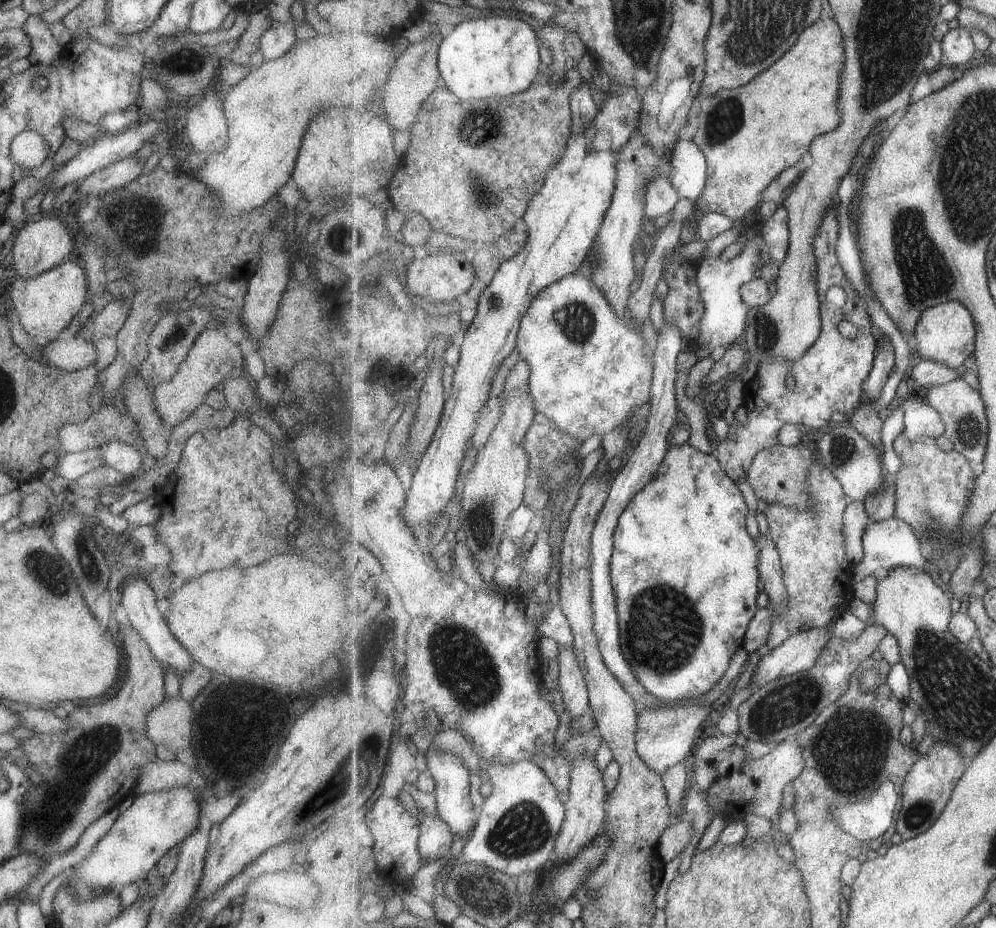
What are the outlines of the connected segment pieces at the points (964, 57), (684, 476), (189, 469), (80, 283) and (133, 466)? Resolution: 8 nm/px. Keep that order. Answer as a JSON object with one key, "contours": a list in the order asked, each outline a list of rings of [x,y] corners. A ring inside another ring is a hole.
{"contours":[[[[967,27],[951,29],[941,42],[941,51],[945,55],[947,67],[967,64],[971,58],[978,56],[975,42],[971,38],[971,32]]],[[[688,442],[682,445],[671,445],[668,448],[666,457],[661,463],[659,470],[651,482],[645,485],[626,506],[619,519],[614,532],[614,549],[610,562],[610,575],[616,603],[618,606],[618,617],[620,624],[620,643],[625,658],[634,670],[635,676],[645,687],[647,692],[661,699],[664,702],[672,700],[682,700],[697,698],[711,690],[727,672],[731,658],[735,652],[745,644],[745,634],[747,628],[757,614],[757,598],[759,598],[760,577],[760,548],[756,540],[751,538],[747,532],[747,520],[752,512],[747,506],[747,500],[743,498],[741,488],[737,486],[737,481],[728,475],[721,466],[717,458],[709,454],[704,454],[691,446]]],[[[238,414],[225,428],[195,429],[186,440],[174,470],[177,480],[173,484],[173,492],[161,500],[160,517],[154,524],[157,543],[164,544],[172,554],[168,568],[174,576],[187,582],[207,570],[227,566],[255,566],[267,558],[292,550],[292,535],[285,526],[297,512],[296,498],[290,482],[272,467],[275,450],[270,436],[253,425],[246,414]]],[[[75,255],[37,276],[28,279],[16,276],[13,281],[9,285],[8,305],[20,320],[22,329],[40,343],[54,341],[87,300],[86,274]]],[[[108,440],[100,450],[104,464],[116,468],[125,478],[136,477],[141,470],[139,451],[130,444]]]]}

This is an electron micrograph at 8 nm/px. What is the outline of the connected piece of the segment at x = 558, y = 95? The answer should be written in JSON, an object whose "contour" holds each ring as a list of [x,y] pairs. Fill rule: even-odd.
{"contour":[[[575,68],[564,76],[564,81],[561,81],[558,87],[552,85],[551,82],[538,81],[533,83],[528,91],[517,95],[493,97],[491,99],[461,100],[449,87],[443,87],[442,83],[423,102],[417,120],[413,123],[413,130],[411,132],[413,132],[413,168],[415,170],[411,174],[411,146],[409,146],[407,158],[405,158],[405,168],[401,170],[401,172],[405,172],[405,176],[401,178],[400,184],[397,184],[395,180],[391,184],[393,186],[391,188],[391,198],[393,198],[392,201],[395,204],[395,208],[403,214],[420,212],[431,224],[434,231],[447,233],[448,235],[459,237],[475,244],[483,241],[493,244],[506,234],[509,234],[513,226],[515,226],[515,222],[524,218],[533,195],[545,184],[548,170],[553,168],[562,159],[572,132],[572,94],[583,84],[583,76]]]}

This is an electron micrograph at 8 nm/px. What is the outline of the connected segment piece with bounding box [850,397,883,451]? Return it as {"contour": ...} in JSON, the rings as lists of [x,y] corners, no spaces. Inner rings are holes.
{"contour":[[[862,397],[861,406],[850,414],[850,421],[851,426],[855,427],[867,440],[870,440],[879,451],[882,451],[883,420],[881,420],[878,410],[877,402],[863,401]]]}

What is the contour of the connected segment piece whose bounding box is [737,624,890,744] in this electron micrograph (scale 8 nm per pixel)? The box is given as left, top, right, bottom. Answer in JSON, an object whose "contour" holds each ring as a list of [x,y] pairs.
{"contour":[[[868,625],[857,640],[831,637],[811,670],[778,678],[757,689],[738,708],[740,731],[750,740],[779,744],[791,734],[797,735],[832,702],[839,700],[852,683],[852,674],[859,665],[878,650],[880,642],[889,634],[886,626]]]}

